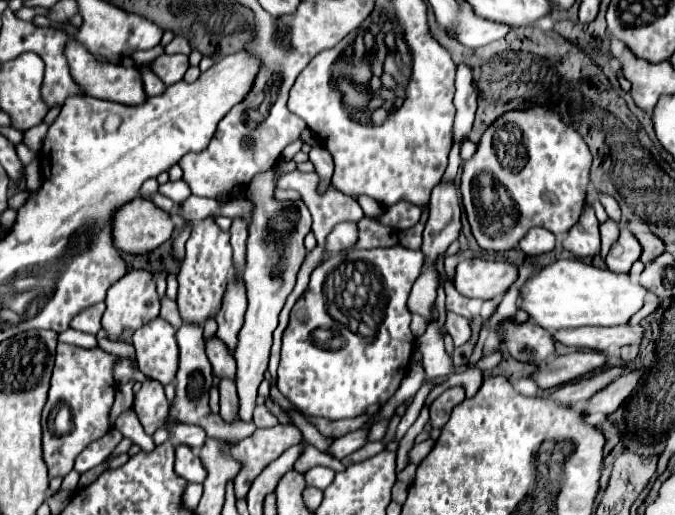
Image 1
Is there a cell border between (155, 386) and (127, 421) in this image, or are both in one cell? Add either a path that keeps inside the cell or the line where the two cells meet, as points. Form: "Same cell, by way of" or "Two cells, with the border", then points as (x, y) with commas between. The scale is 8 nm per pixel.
Two cells, with the border (132, 409), (137, 414), (137, 417), (139, 418), (139, 421), (141, 422), (141, 425), (143, 426), (145, 433), (147, 433), (147, 435), (152, 436)

